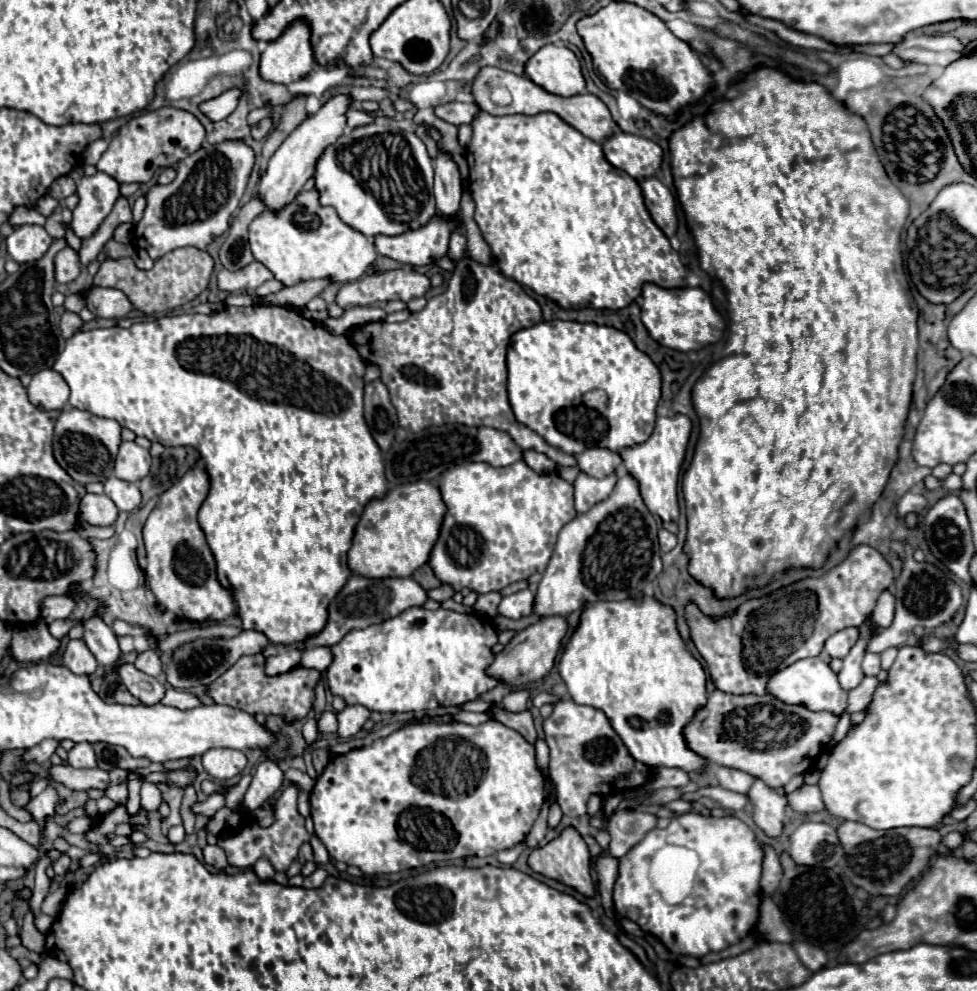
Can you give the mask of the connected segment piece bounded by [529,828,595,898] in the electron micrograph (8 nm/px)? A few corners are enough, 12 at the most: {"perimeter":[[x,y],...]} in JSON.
{"perimeter":[[575,828],[531,850],[533,872],[595,896],[591,854]]}

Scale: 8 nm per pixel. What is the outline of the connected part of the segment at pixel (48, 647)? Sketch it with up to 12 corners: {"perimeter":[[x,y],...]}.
{"perimeter":[[45,624],[13,632],[11,654],[19,664],[47,660],[57,648]]}

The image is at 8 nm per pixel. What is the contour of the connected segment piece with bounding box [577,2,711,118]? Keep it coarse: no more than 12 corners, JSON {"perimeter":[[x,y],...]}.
{"perimeter":[[611,2],[577,22],[611,90],[673,118],[711,86],[663,20]]}

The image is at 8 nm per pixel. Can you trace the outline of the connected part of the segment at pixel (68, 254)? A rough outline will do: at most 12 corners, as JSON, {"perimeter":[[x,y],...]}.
{"perimeter":[[71,246],[55,256],[59,284],[73,282],[81,272],[79,252]]}

